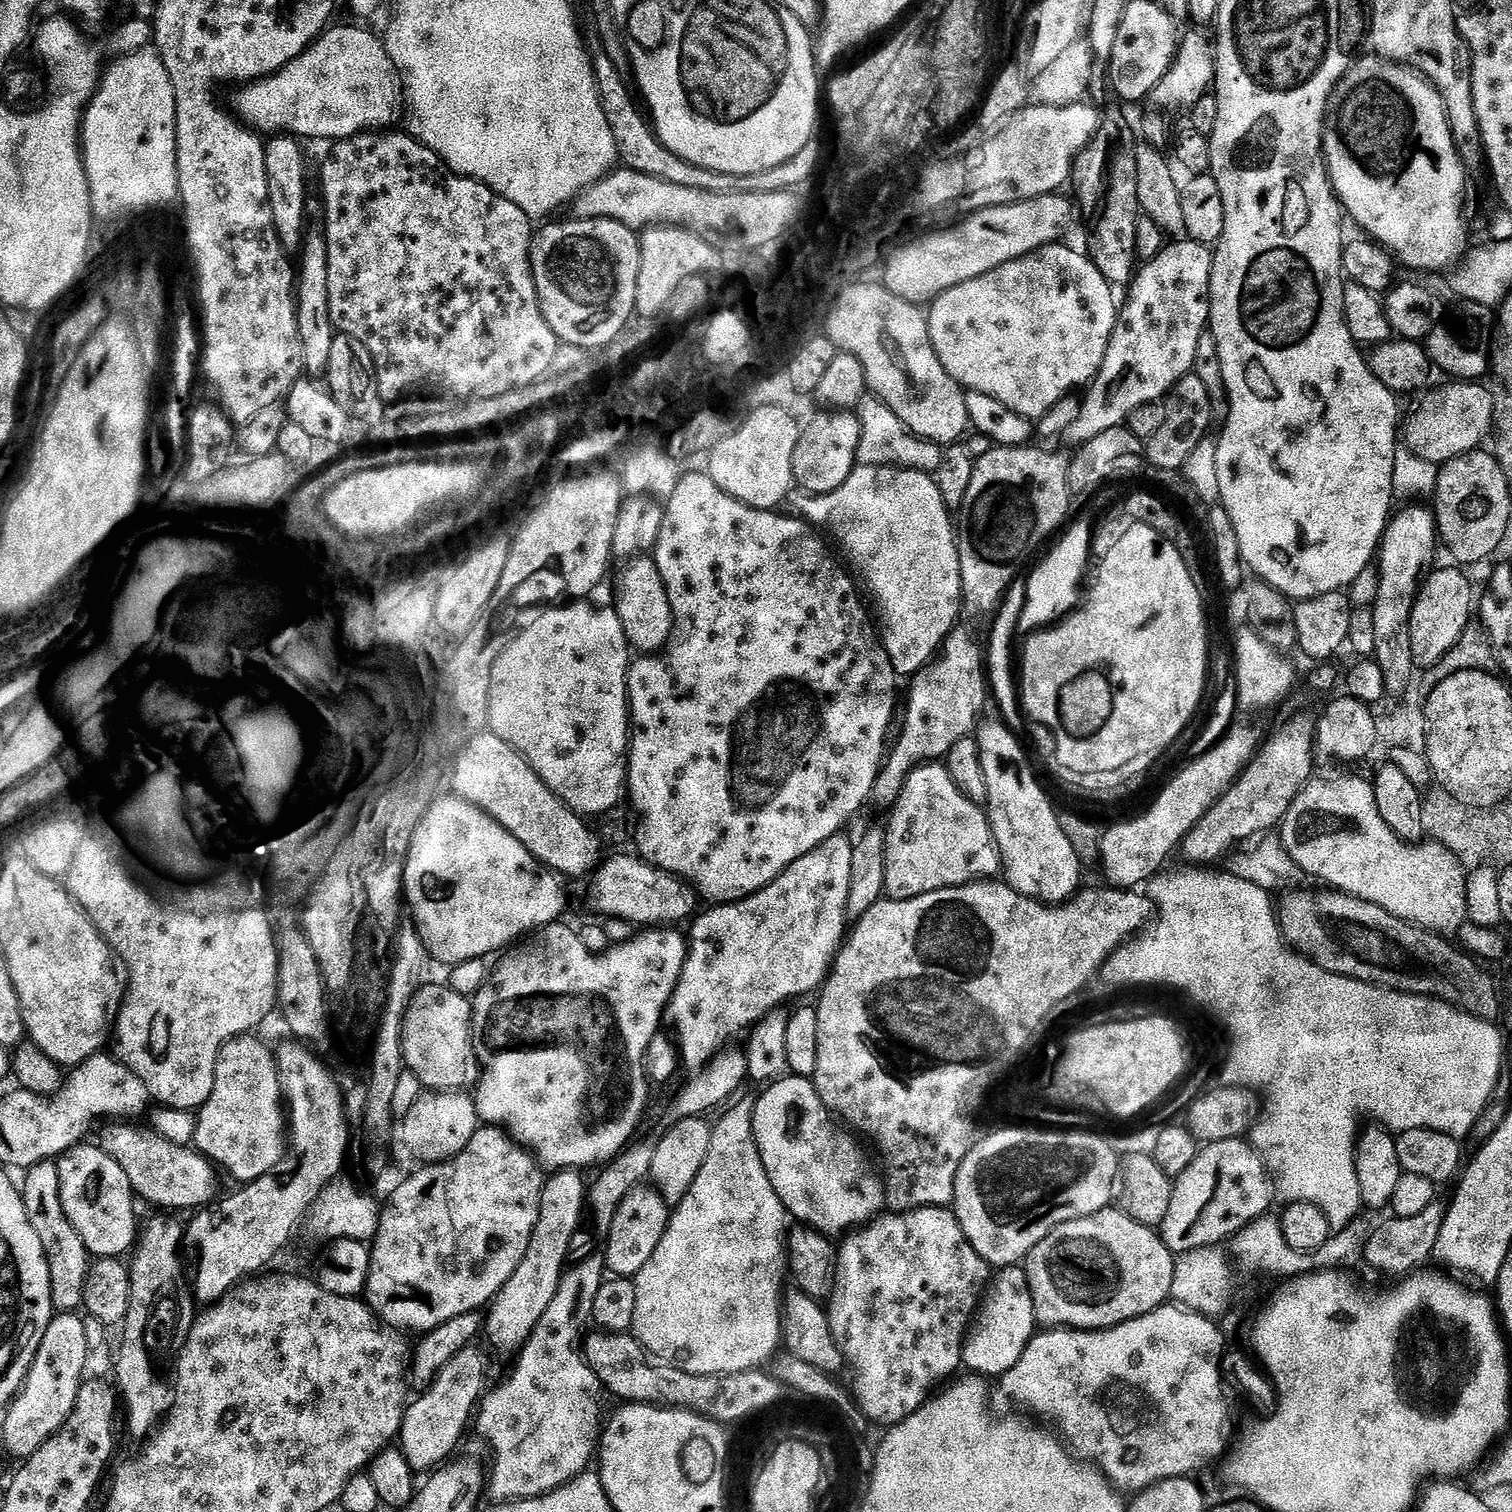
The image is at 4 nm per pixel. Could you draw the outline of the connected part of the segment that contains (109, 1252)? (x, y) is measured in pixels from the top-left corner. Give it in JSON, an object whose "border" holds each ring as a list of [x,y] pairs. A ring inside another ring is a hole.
{"border":[[[81,1142],[57,1159],[59,1188],[67,1220],[78,1230],[88,1253],[97,1259],[127,1255],[137,1243],[140,1224],[136,1222],[136,1195],[122,1166],[99,1145]]]}

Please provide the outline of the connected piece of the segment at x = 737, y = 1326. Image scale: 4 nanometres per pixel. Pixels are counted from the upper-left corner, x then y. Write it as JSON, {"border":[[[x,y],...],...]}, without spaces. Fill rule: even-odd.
{"border":[[[752,1094],[743,1096],[741,1095],[727,1109],[729,1112],[720,1121],[715,1121],[712,1137],[710,1138],[710,1154],[706,1154],[706,1162],[702,1162],[702,1170],[698,1170],[698,1178],[694,1178],[694,1186],[690,1186],[690,1190],[684,1195],[682,1202],[675,1205],[674,1211],[668,1218],[666,1234],[662,1234],[662,1242],[658,1242],[658,1250],[654,1250],[650,1262],[646,1262],[646,1266],[642,1266],[642,1270],[634,1277],[636,1300],[632,1332],[636,1339],[643,1344],[644,1351],[655,1357],[657,1361],[670,1362],[671,1367],[689,1372],[695,1376],[730,1376],[735,1372],[759,1369],[769,1363],[782,1344],[780,1271],[785,1271],[786,1268],[786,1233],[790,1228],[790,1223],[788,1224],[790,1213],[784,1207],[782,1198],[778,1198],[774,1186],[770,1186],[766,1166],[762,1166],[762,1154],[756,1145],[754,1122],[752,1121],[756,1109],[756,1096]]]}

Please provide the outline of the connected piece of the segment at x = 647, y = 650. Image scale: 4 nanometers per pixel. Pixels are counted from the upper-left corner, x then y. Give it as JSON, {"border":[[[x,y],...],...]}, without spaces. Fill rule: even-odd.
{"border":[[[640,554],[629,559],[620,577],[616,580],[616,601],[614,607],[622,622],[629,645],[640,654],[656,654],[667,644],[672,633],[672,607],[666,594],[666,586],[658,574],[655,559]],[[632,560],[632,561],[631,561]]]}

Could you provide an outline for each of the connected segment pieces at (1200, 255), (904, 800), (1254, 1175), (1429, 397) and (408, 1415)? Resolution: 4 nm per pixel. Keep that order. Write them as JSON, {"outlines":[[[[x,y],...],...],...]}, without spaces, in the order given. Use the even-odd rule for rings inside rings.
{"outlines":[[[[1176,238],[1165,243],[1161,252],[1133,276],[1127,289],[1128,301],[1123,301],[1116,317],[1106,358],[1096,379],[1083,393],[1078,418],[1062,435],[1063,442],[1072,450],[1078,450],[1106,430],[1127,425],[1138,406],[1163,401],[1180,379],[1192,372],[1198,338],[1202,338],[1210,324],[1208,300],[1213,255],[1209,245]]],[[[929,762],[920,765],[902,786],[898,802],[891,805],[888,824],[884,828],[884,849],[886,850],[886,886],[884,895],[889,900],[909,900],[934,890],[953,888],[970,884],[985,878],[996,878],[1001,875],[1002,865],[1000,851],[988,822],[987,811],[981,805],[970,802],[954,786],[947,767],[940,762]]],[[[1247,1139],[1206,1144],[1199,1149],[1194,1162],[1174,1180],[1170,1207],[1158,1231],[1164,1245],[1174,1254],[1220,1246],[1231,1241],[1250,1222],[1269,1215],[1272,1200],[1272,1177],[1260,1153]]],[[[1445,382],[1415,401],[1412,413],[1402,420],[1402,444],[1418,458],[1441,465],[1467,452],[1475,452],[1494,428],[1496,402],[1480,382]]],[[[476,1346],[462,1349],[440,1371],[431,1388],[423,1391],[418,1400],[413,1404],[411,1401],[404,1409],[404,1421],[400,1427],[398,1447],[404,1453],[406,1462],[410,1462],[412,1469],[435,1470],[453,1455],[451,1452],[459,1446],[460,1439],[468,1428],[468,1419],[471,1416],[473,1419],[485,1392],[483,1354],[476,1349]]]]}

